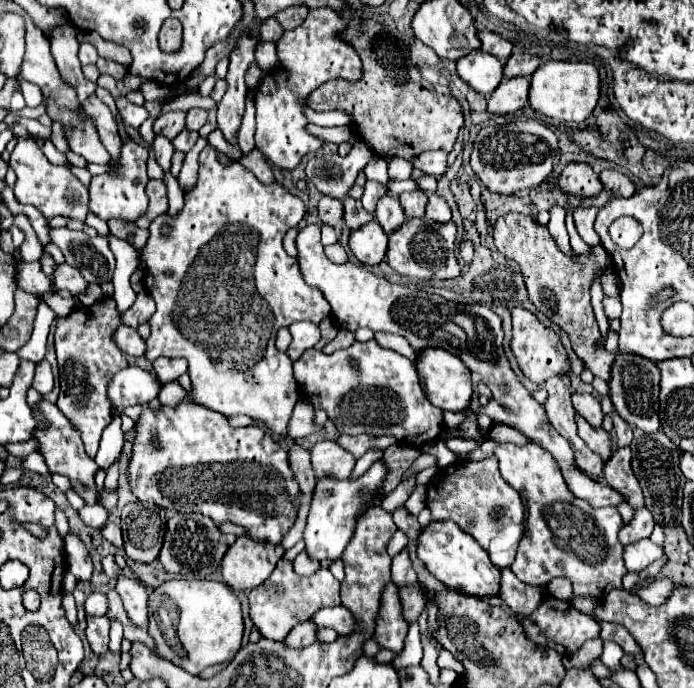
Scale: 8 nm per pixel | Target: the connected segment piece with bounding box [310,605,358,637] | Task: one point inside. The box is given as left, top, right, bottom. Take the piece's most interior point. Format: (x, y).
(339, 618)

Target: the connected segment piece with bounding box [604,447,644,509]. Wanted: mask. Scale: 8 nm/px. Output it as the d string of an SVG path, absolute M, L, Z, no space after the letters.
M618 447L616 453L604 465L604 481L610 487L616 487L616 491L630 495L630 505L638 509L638 507L644 507L644 497L642 497L640 483L632 473L630 459L632 459L630 447Z

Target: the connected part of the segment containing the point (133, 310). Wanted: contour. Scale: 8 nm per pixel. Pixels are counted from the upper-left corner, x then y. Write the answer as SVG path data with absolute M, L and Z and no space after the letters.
M140 291L138 297L136 297L134 307L130 307L130 311L126 311L126 315L122 317L122 323L136 329L140 323L146 323L154 315L154 311L156 311L156 303L150 297L150 293Z

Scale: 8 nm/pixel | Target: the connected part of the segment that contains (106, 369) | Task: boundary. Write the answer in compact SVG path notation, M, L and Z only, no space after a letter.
M102 297L90 307L76 307L68 317L58 317L54 343L60 367L60 397L56 401L58 409L72 421L80 431L84 449L88 457L94 459L104 427L112 421L110 403L106 403L106 387L110 375L126 367L126 355L114 343L114 331L120 319L116 303L112 297Z

